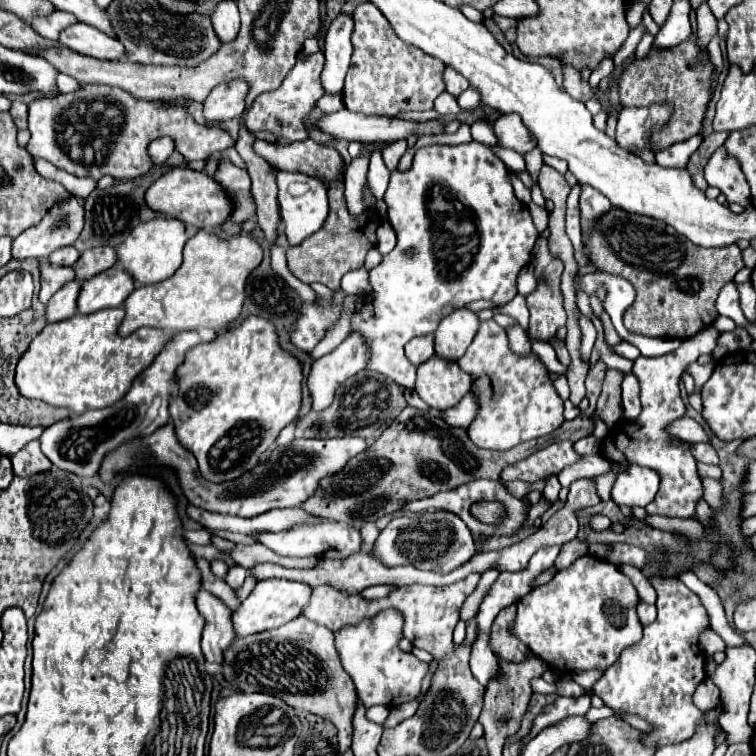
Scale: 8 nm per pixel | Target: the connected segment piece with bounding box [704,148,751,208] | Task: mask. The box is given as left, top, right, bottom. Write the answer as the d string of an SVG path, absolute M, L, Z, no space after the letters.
M718 148L708 164L704 166L704 178L710 186L716 186L720 192L724 192L729 204L736 203L747 208L750 206L750 187L738 162L734 158L728 158L726 150Z

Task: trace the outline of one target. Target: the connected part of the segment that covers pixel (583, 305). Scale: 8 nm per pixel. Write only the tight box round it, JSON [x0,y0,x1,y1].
[576,290,594,322]

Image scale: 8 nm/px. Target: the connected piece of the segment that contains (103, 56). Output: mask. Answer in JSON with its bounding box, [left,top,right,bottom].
[60,22,124,60]

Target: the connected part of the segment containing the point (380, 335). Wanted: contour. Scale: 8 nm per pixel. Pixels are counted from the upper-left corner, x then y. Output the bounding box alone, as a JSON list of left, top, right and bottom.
[352,142,538,390]

